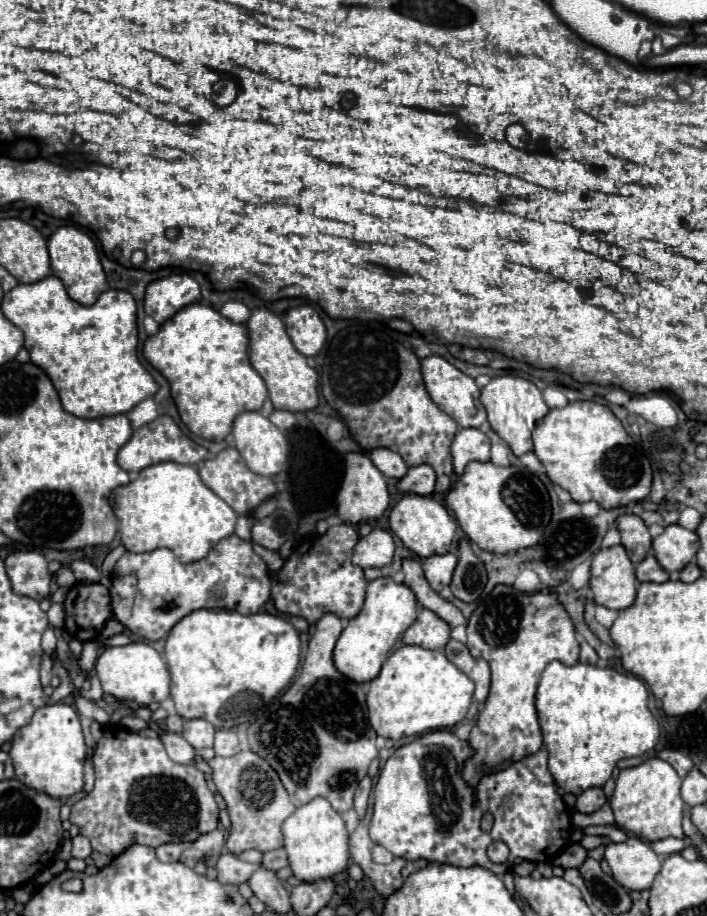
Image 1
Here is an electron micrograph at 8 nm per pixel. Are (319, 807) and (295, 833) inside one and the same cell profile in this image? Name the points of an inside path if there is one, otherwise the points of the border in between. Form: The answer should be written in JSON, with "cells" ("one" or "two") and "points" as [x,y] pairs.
{"cells":"one","points":[[313,819],[301,831]]}

